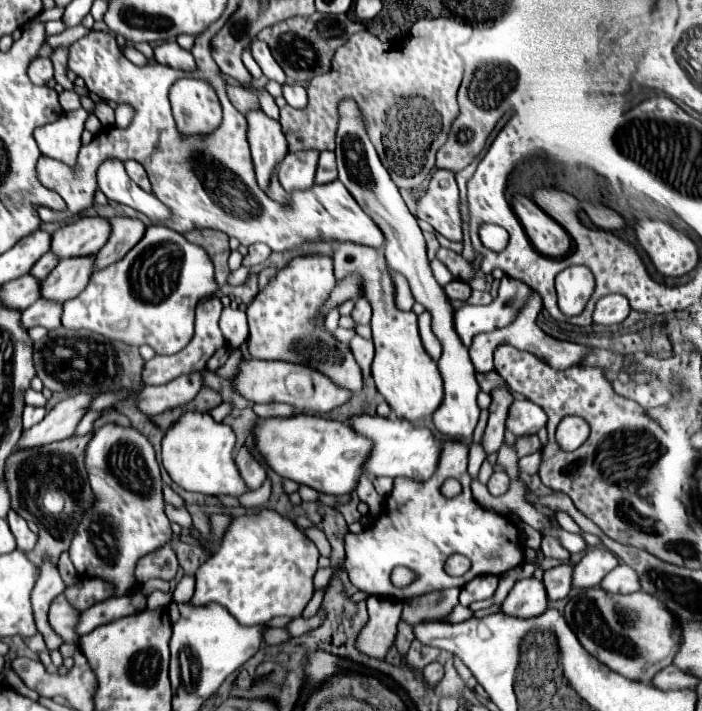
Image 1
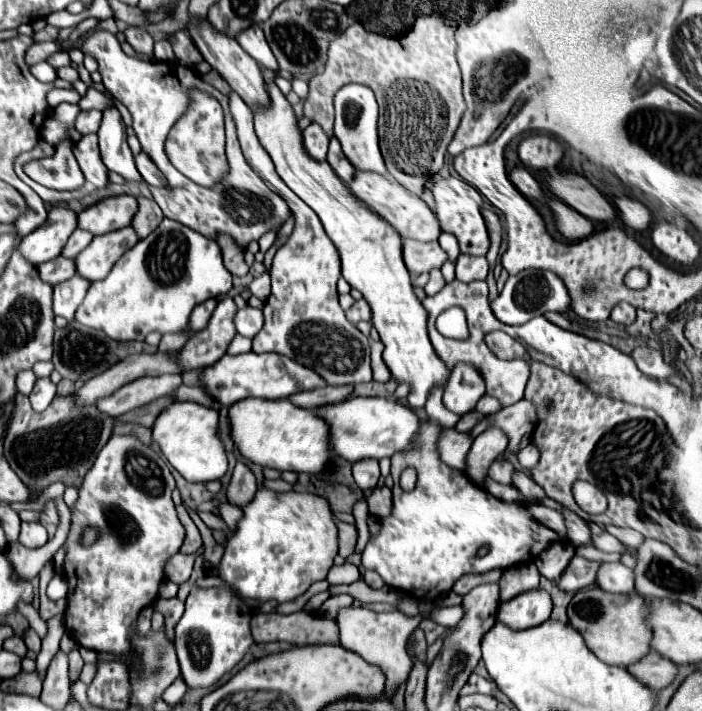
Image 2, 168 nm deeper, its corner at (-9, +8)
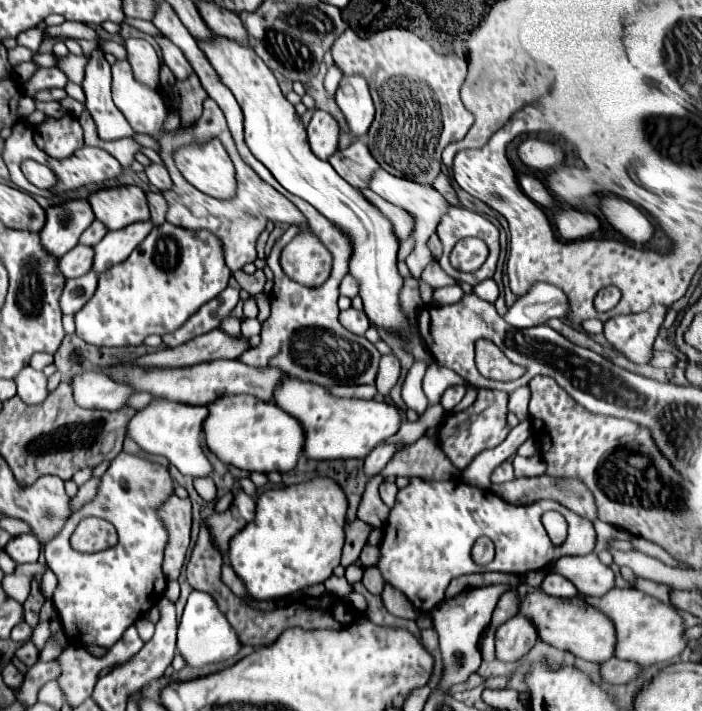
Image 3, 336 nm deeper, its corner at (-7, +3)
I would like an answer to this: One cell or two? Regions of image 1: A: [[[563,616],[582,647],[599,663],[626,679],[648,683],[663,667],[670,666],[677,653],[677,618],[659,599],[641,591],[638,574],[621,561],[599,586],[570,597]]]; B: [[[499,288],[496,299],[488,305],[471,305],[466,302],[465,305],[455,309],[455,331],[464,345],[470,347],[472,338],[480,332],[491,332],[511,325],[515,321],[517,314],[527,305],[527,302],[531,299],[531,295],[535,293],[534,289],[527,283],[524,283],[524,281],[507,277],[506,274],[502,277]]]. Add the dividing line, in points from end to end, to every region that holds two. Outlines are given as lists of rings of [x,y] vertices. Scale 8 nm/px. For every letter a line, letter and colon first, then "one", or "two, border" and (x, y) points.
A: two, border (599, 586), (611, 593), (634, 593), (640, 590)
B: one

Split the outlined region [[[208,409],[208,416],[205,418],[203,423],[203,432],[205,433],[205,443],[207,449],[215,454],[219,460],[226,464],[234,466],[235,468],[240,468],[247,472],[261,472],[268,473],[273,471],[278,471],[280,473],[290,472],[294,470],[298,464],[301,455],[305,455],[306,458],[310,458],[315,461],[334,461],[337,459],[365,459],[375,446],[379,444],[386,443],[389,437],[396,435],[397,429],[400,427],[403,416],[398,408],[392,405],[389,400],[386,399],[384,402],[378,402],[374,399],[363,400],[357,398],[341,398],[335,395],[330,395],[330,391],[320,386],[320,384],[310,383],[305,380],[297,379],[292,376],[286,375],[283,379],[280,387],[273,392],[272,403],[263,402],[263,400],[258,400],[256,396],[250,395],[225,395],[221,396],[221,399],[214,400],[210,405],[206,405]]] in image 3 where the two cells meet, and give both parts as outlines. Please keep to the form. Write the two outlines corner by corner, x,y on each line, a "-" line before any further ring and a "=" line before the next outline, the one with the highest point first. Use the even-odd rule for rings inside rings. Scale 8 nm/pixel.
288,375
273,392
272,403
301,424
305,431
302,455
315,461
365,459
375,446
396,435
403,419
398,408
387,399
378,402
374,399
341,398
330,395
330,391
320,384
=
225,395
206,407
208,416
202,430
206,447
222,463
247,472
284,473
295,469
303,452
305,431
279,405
263,402
256,396

